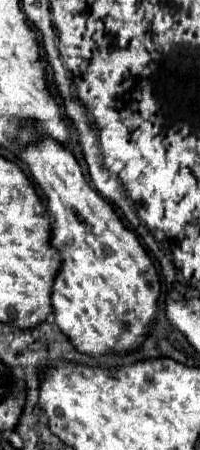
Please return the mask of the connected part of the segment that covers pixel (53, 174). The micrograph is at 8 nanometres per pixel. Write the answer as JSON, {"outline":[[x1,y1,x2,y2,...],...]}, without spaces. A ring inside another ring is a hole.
{"outline":[[41,136,39,142,25,144,17,156,29,166,31,176,45,192,49,216,53,218,51,248,55,248,61,256,61,266,53,280,51,292,55,324,71,338,73,346,79,348,79,352,93,356,105,352,125,352,139,346,149,326,155,322,155,304,159,296,157,270,145,248,139,244,139,238,125,228,111,204,87,184,75,156,63,144]]}

